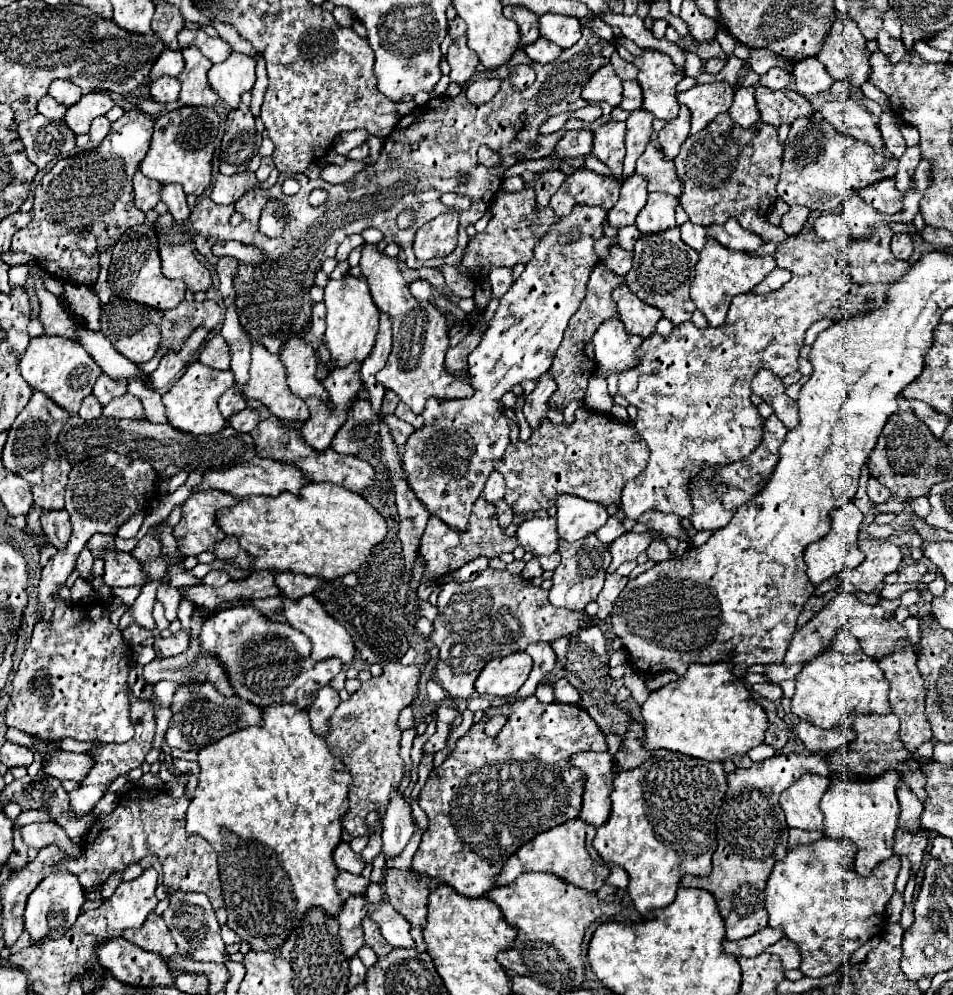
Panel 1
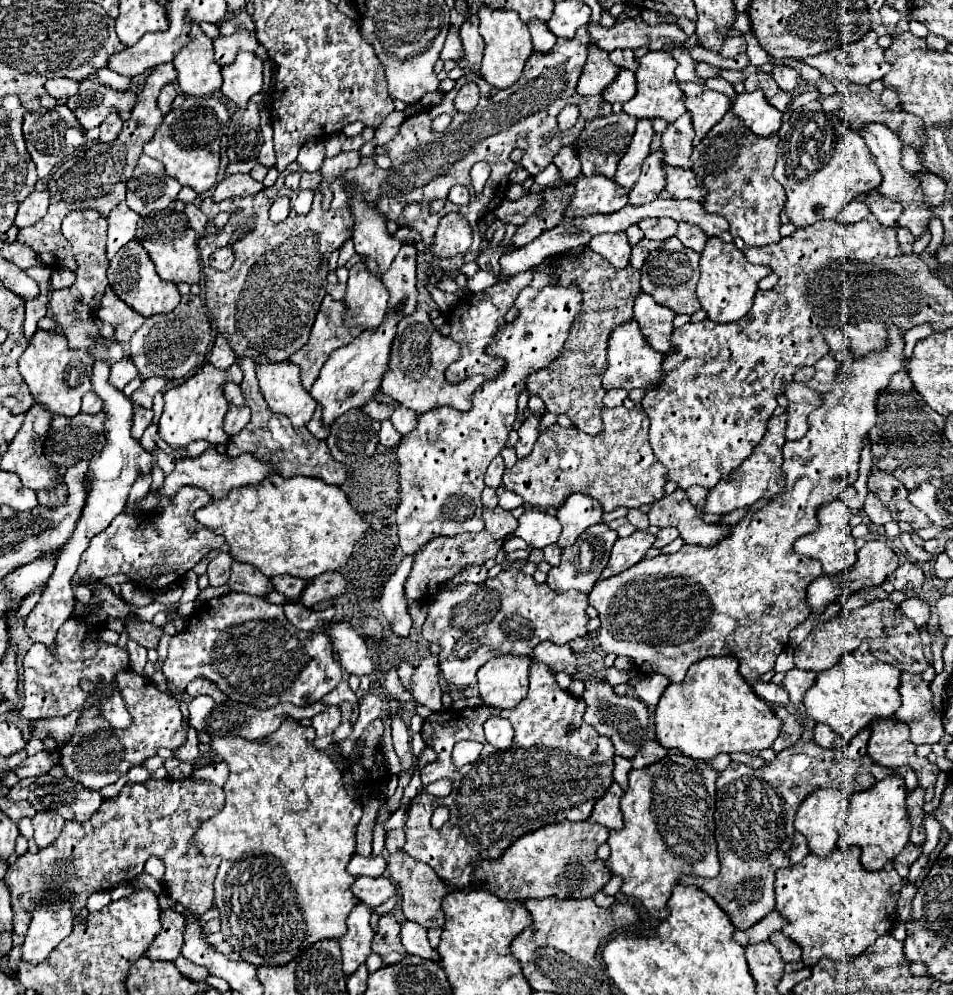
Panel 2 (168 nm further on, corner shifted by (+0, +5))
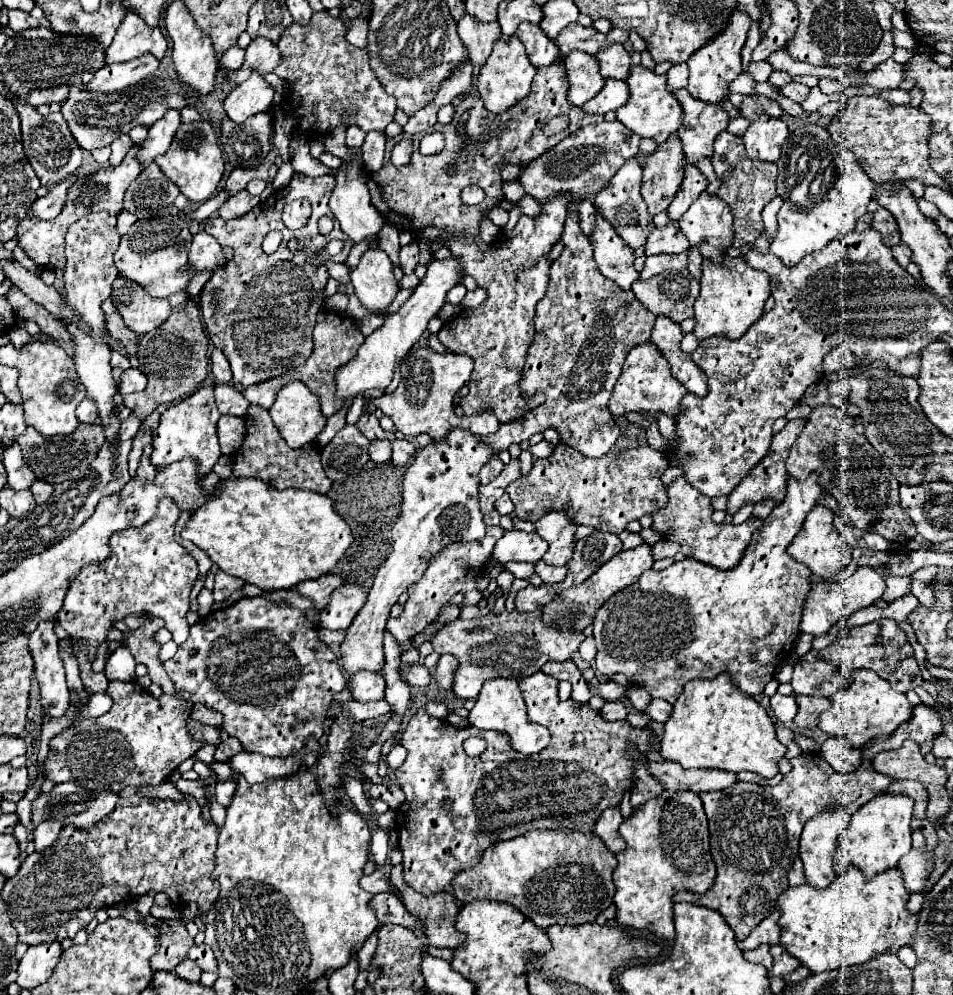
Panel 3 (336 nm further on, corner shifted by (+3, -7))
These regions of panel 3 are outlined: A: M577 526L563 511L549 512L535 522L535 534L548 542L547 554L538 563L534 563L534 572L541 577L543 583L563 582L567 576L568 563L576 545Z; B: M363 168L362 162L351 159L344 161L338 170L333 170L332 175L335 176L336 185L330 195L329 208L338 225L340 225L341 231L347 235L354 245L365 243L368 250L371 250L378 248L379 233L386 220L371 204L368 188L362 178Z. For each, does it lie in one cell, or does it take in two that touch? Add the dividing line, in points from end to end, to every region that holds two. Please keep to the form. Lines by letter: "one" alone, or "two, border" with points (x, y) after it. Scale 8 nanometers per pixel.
A: two, border (542, 561), (548, 564), (567, 566)
B: one

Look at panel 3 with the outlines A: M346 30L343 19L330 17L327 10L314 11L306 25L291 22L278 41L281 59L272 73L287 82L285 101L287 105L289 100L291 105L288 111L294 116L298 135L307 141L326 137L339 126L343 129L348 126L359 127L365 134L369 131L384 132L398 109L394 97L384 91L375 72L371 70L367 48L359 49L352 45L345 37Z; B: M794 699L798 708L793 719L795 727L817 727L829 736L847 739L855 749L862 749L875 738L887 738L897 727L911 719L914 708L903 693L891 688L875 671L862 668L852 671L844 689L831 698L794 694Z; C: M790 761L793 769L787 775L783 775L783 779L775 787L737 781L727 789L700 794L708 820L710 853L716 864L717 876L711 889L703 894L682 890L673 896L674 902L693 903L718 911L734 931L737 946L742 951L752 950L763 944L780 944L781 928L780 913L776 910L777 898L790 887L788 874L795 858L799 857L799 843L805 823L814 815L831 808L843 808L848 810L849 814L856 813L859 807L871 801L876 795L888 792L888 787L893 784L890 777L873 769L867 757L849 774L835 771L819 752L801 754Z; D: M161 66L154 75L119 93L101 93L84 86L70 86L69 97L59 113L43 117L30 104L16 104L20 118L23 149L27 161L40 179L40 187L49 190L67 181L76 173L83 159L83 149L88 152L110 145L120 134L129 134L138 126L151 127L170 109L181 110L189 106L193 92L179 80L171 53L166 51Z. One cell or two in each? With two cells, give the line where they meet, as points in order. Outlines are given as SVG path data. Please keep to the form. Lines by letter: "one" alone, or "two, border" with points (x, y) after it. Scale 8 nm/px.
A: one
B: two, border (830, 698), (828, 707), (816, 717), (816, 726)
C: two, border (775, 910), (772, 910), (765, 916), (746, 937), (738, 942)
D: two, border (60, 111), (74, 140), (83, 148)

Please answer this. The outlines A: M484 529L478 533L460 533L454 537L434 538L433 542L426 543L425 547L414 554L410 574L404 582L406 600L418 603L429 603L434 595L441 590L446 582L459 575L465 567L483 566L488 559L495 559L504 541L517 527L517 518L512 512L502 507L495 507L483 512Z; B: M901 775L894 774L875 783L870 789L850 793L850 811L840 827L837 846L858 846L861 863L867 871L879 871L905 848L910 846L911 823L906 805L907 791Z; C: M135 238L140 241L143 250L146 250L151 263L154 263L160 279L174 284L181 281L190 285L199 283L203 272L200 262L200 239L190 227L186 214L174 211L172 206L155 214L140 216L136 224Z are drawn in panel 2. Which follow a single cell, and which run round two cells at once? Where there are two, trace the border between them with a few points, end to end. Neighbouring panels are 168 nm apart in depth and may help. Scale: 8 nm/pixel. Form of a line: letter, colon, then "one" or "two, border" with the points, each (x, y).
A: one
B: one
C: one

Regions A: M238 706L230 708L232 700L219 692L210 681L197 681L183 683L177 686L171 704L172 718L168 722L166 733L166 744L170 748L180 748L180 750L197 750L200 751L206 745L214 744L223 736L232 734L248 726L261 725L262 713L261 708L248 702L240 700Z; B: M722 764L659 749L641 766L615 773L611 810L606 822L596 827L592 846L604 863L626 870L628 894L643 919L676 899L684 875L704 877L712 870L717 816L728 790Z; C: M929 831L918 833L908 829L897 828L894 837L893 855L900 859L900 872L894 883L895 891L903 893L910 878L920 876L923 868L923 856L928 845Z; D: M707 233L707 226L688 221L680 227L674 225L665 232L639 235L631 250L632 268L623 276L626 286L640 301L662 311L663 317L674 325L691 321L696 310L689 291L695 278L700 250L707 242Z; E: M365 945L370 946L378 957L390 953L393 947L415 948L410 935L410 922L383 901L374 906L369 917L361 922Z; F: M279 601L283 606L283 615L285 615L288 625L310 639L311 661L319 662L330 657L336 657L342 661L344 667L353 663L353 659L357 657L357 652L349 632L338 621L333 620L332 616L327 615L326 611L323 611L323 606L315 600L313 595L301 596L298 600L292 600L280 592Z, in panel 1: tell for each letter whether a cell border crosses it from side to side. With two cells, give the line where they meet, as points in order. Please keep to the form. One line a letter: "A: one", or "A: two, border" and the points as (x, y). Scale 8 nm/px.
A: one
B: one
C: two, border (898, 857), (901, 855), (909, 861), (910, 877)
D: two, border (679, 227), (681, 239), (698, 253)
E: two, border (369, 916), (379, 928), (381, 936), (392, 947)
F: one

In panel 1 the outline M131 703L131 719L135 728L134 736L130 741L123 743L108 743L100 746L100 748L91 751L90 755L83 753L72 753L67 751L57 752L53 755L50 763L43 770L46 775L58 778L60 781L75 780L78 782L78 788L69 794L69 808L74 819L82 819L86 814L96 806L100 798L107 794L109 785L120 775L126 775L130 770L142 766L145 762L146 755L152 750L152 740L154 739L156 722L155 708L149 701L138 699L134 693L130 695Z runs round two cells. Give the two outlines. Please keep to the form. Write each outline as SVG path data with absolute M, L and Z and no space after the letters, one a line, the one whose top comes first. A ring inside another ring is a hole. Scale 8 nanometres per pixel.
M134 693L130 695L131 703L131 719L135 728L134 736L130 741L123 743L108 743L100 746L100 748L91 751L90 757L93 757L94 767L86 775L85 780L79 783L78 788L69 794L69 808L74 819L82 819L86 814L91 813L91 810L96 806L100 798L107 794L109 785L116 780L120 775L126 775L130 770L142 766L145 762L146 755L152 750L152 740L154 739L156 722L155 708L149 701L138 699Z
M60 751L53 755L50 763L43 767L42 771L60 781L75 780L81 783L93 767L93 757L88 754Z

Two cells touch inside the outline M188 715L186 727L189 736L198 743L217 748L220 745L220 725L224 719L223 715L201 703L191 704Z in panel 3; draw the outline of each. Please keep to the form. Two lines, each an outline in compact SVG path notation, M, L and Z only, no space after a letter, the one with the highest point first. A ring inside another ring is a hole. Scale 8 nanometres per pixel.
M201 703L191 704L188 715L192 720L195 720L195 722L218 729L220 729L220 725L222 725L224 719L223 715L218 711L206 707L206 705L202 705Z
M190 717L186 719L186 727L189 736L194 739L194 741L201 744L213 745L215 748L220 745L219 737L221 729L195 722L195 720L192 720Z

